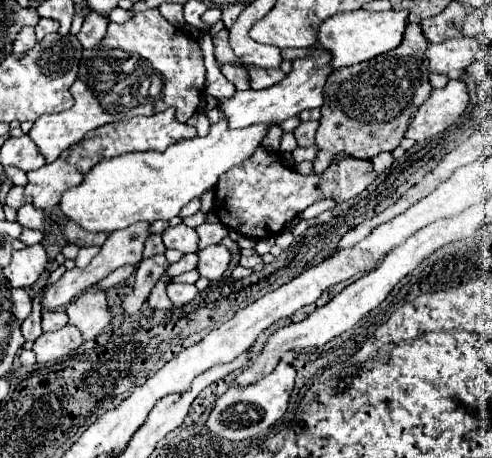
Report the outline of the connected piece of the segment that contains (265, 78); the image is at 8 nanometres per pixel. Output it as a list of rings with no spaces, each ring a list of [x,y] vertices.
[[[248,67],[248,73],[250,73],[250,85],[252,85],[252,89],[272,87],[274,83],[282,81],[282,77],[284,77],[282,69],[264,71],[264,69],[256,69],[256,67]]]

